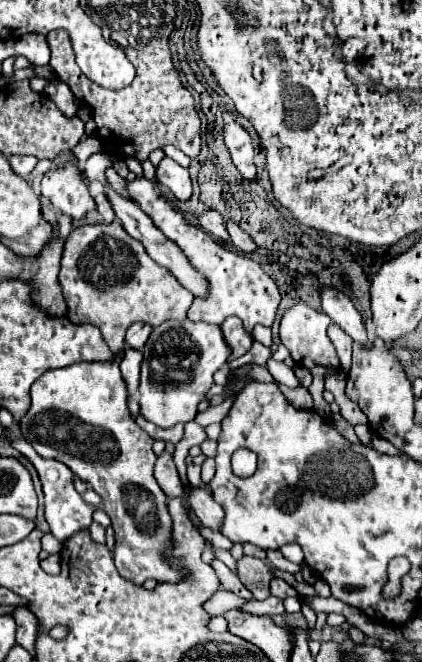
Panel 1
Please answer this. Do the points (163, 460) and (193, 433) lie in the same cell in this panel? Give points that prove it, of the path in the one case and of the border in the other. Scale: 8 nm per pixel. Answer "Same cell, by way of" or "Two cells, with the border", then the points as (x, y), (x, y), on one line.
Two cells, with the border (173, 455), (174, 464), (176, 464), (176, 468), (178, 469), (178, 474), (184, 489), (184, 496)

